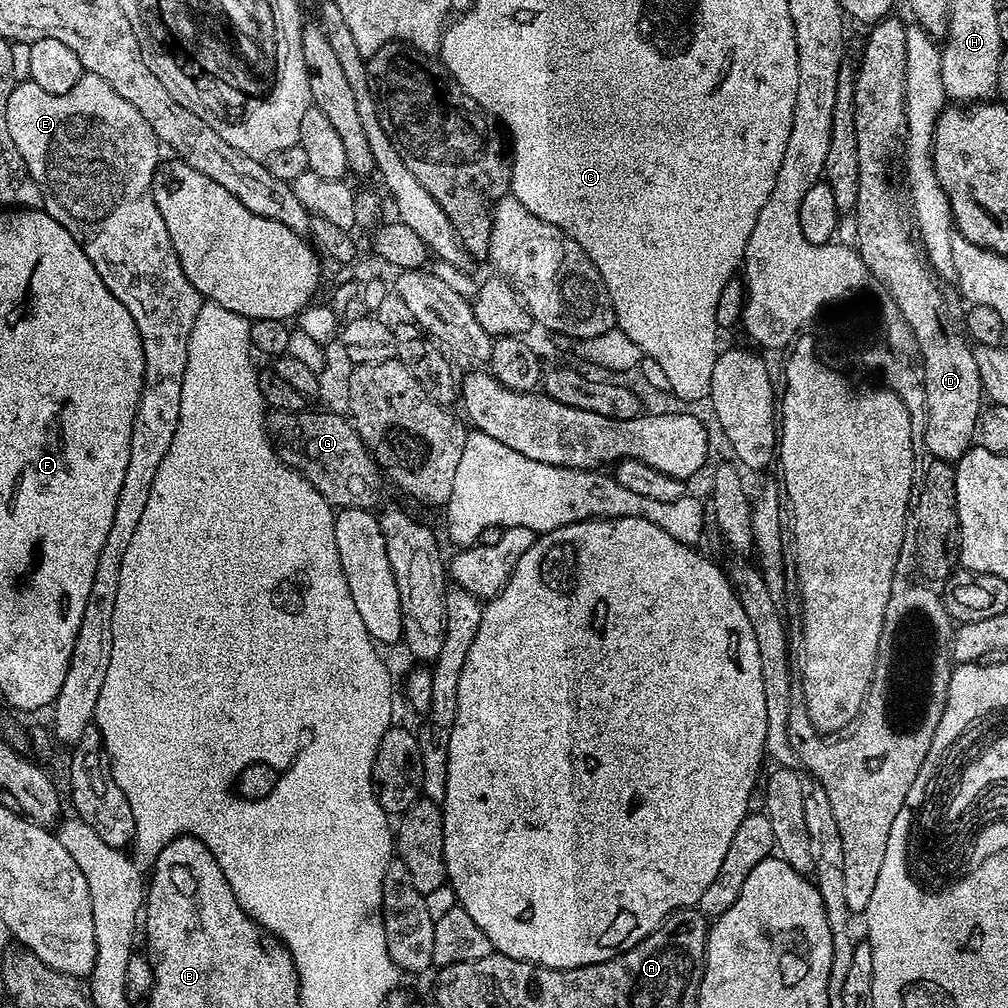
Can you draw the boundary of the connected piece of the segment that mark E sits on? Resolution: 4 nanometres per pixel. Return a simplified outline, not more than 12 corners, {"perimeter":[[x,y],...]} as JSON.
{"perimeter":[[98,74],[24,78],[6,130],[130,310],[144,385],[52,705],[93,723],[122,558],[176,437],[202,297],[158,214],[150,122]]}

